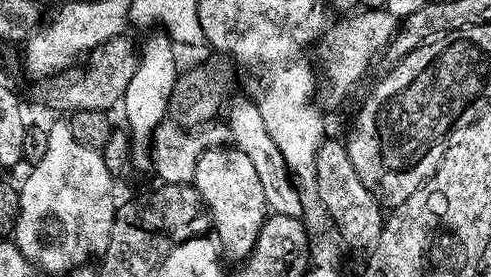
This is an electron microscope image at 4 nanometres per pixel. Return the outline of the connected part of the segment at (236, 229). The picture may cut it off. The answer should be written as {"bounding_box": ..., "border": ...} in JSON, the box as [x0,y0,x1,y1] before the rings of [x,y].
{"bounding_box":[193,148,269,259],"border":[[[238,148],[207,149],[196,160],[193,185],[211,212],[213,234],[222,253],[231,258],[246,259],[269,217],[269,207],[260,177],[245,152]]]}

